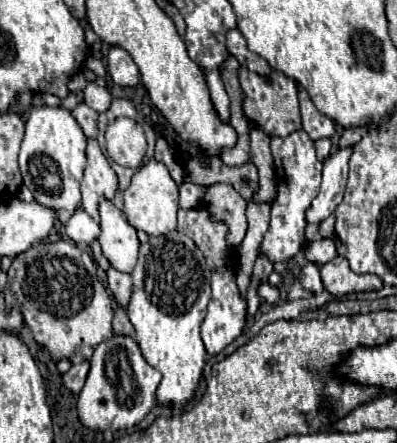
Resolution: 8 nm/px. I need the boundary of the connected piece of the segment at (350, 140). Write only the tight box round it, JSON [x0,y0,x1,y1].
[339,127,367,149]

